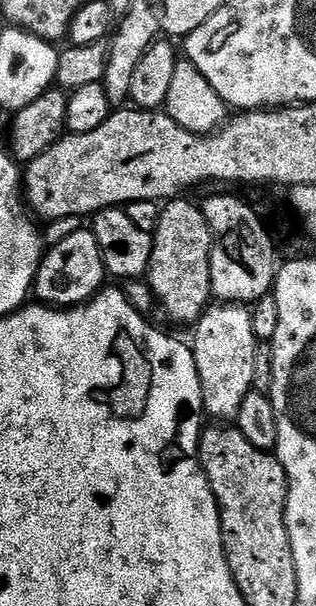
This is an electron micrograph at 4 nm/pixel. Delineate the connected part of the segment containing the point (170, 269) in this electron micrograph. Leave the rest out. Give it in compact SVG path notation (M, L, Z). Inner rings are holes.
M185 196L164 203L157 229L152 231L153 251L147 283L153 290L156 305L173 322L196 323L211 302L211 268L209 257L213 232L203 216L200 205L188 202Z

